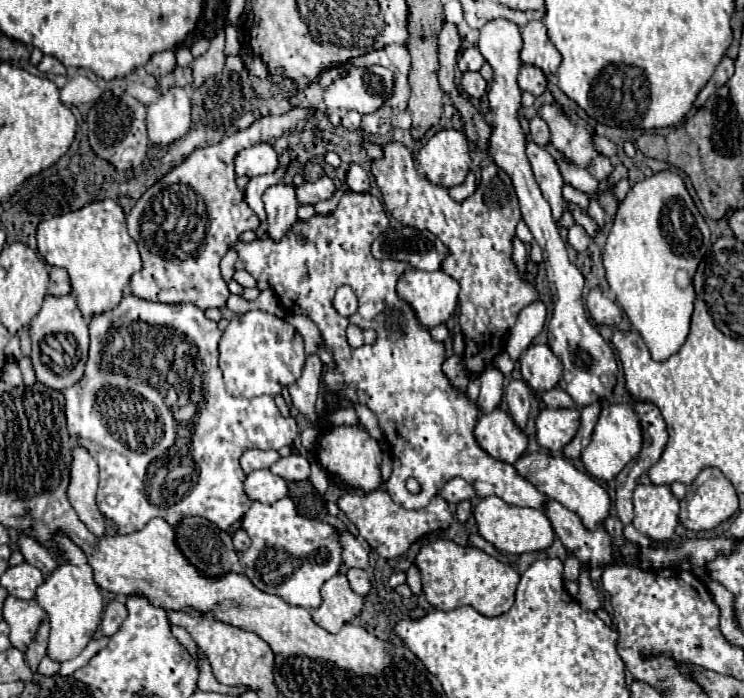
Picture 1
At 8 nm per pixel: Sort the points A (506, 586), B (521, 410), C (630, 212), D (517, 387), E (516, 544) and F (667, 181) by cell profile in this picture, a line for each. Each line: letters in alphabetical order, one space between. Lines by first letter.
A
B D
C F
E

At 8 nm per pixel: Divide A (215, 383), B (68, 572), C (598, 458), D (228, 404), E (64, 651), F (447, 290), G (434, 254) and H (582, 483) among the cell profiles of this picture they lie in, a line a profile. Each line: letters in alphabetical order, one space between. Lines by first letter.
A D
B E
C
F
G
H

